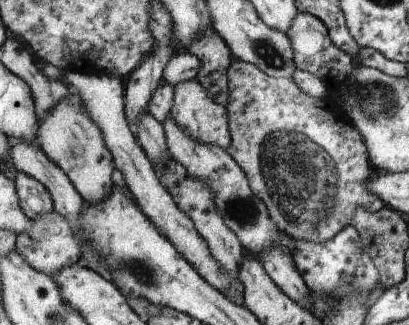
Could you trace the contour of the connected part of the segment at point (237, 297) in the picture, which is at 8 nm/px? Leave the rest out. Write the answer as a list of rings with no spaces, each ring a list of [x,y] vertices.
[[[72,70],[65,72],[65,78],[70,86],[81,95],[90,117],[100,126],[104,134],[104,142],[112,151],[115,170],[123,175],[124,184],[135,199],[135,203],[144,211],[144,214],[157,227],[157,230],[176,245],[176,249],[196,267],[196,270],[208,283],[216,287],[231,302],[244,306],[244,289],[239,285],[239,278],[226,271],[220,262],[217,262],[205,239],[196,229],[195,223],[176,205],[172,194],[160,181],[153,162],[136,138],[133,127],[127,120],[125,112],[127,94],[123,91],[121,78],[115,75],[99,75],[95,72],[81,73]]]

